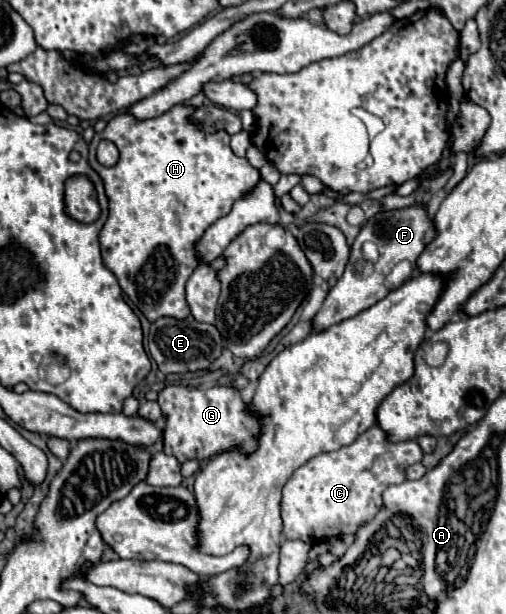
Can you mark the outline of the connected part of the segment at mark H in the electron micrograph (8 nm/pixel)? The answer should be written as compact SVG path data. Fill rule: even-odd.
M175 105L165 115L147 121L135 121L129 113L123 113L113 117L103 133L96 133L89 144L88 162L103 179L105 195L109 199L109 217L99 233L103 265L115 273L121 289L149 321L159 317L185 319L189 315L185 283L197 267L193 247L199 241L199 235L203 235L219 215L227 215L235 199L245 195L261 179L259 171L251 167L247 159L241 159L231 151L229 135L223 135L223 131L203 135L199 127L191 127L191 123L187 123L187 115L191 115L191 111L193 107ZM103 139L115 143L121 153L119 163L113 167L103 167L97 161L96 148Z

